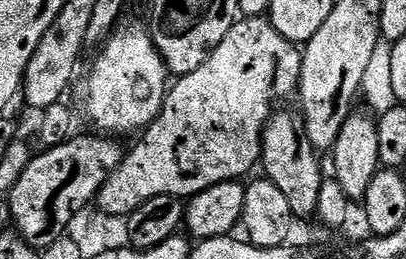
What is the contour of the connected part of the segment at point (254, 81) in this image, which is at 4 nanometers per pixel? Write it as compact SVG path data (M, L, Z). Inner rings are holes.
M247 17L237 18L236 24L230 29L230 33L226 33L226 37L222 37L222 45L218 45L218 49L214 49L214 53L210 53L210 57L198 69L194 69L194 73L189 75L181 75L169 86L168 94L164 96L164 107L160 110L160 115L150 126L145 127L140 139L133 145L132 149L125 154L124 160L118 165L117 169L110 178L102 185L99 196L99 210L108 216L127 217L133 211L137 211L146 201L150 201L159 195L173 195L179 199L187 200L193 195L202 193L206 189L210 189L219 183L230 183L233 181L243 180L244 174L260 163L260 146L264 143L264 127L268 123L268 118L274 114L275 105L279 99L284 99L287 95L295 96L300 85L300 74L302 73L302 51L297 44L291 43L286 37L282 37L275 29L268 17L258 19L250 19Z

